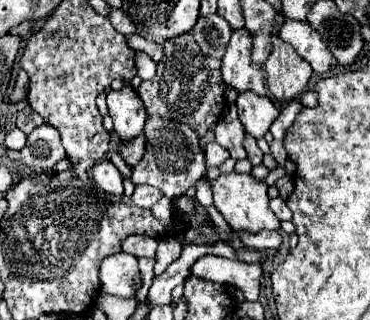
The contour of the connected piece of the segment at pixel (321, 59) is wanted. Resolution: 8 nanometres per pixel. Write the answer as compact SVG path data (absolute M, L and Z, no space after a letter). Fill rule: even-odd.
M285 17L279 29L279 39L289 43L313 67L317 75L325 75L337 65L335 57L331 55L327 45L321 41L319 33L315 33L311 23L307 21L295 21Z

